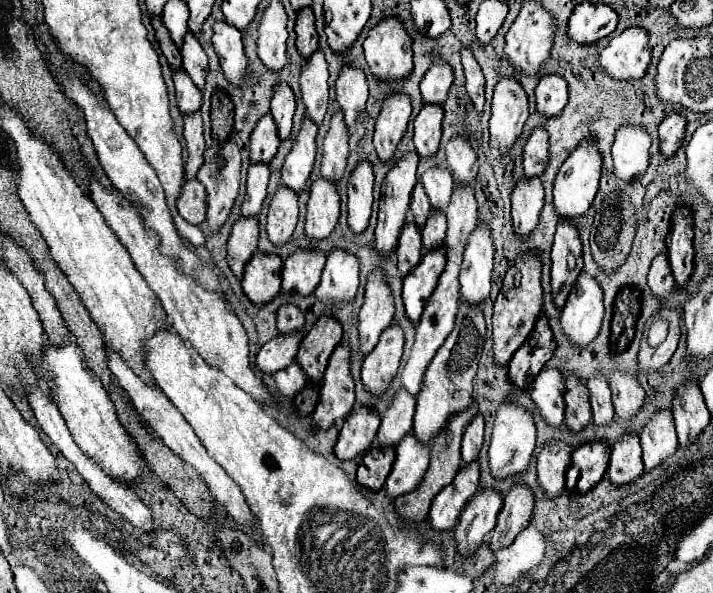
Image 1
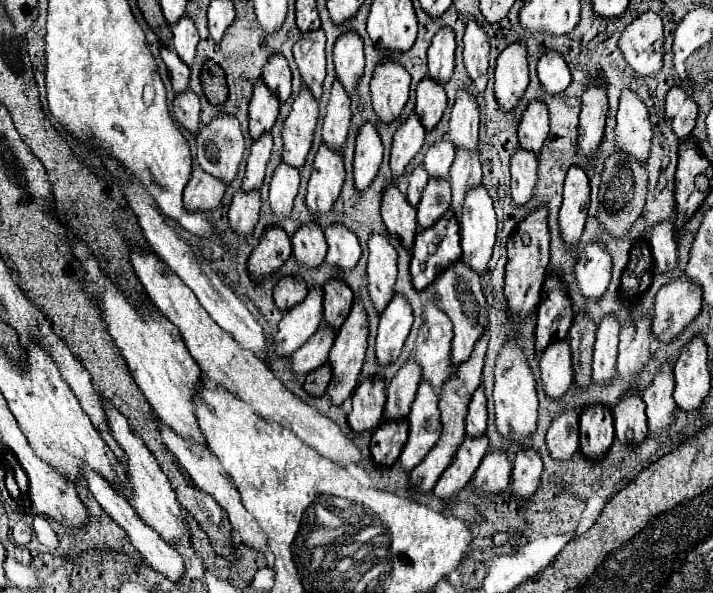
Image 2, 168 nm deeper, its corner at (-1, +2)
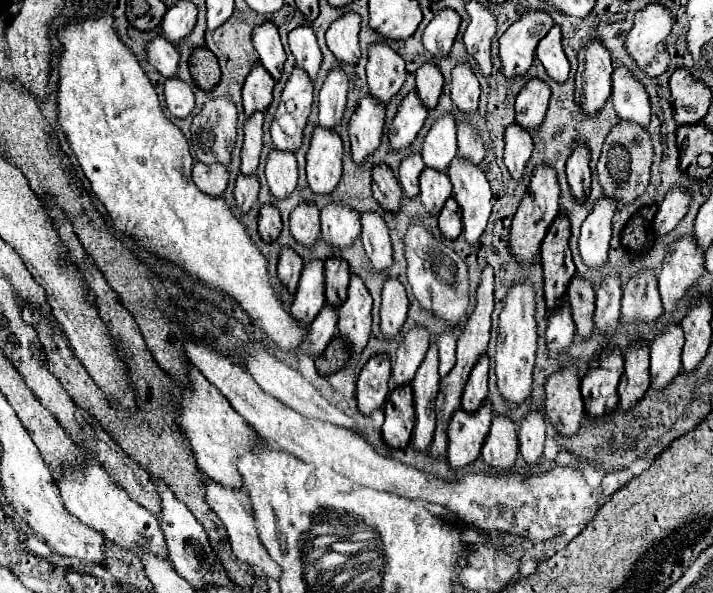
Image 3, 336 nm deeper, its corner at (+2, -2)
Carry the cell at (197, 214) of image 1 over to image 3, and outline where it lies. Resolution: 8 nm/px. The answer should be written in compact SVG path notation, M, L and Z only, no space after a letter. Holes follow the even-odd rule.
M193 164L193 182L197 188L209 196L221 196L227 186L227 166L225 164Z

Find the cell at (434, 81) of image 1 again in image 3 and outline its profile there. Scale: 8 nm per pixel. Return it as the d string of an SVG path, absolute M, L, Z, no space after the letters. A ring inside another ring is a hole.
M445 8L437 12L437 16L429 22L429 26L423 32L423 46L437 58L447 56L451 52L459 26L461 26L461 16L455 10Z

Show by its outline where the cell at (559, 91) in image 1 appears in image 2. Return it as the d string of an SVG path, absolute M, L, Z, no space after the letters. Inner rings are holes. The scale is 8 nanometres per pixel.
M546 52L538 62L538 78L550 96L562 94L570 84L570 70L564 58L556 52Z

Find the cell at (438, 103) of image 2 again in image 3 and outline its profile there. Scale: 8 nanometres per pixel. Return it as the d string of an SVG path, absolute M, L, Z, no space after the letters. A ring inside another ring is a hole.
M427 62L419 68L419 72L415 72L415 82L417 82L417 94L421 98L421 102L427 108L433 108L439 100L441 88L443 88L443 74L439 70L437 64Z

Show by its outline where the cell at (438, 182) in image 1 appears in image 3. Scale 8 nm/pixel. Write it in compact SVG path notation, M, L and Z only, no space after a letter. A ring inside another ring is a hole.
M445 114L443 118L435 120L429 134L423 142L423 162L429 168L445 172L449 162L457 154L457 138L455 138L455 116Z

